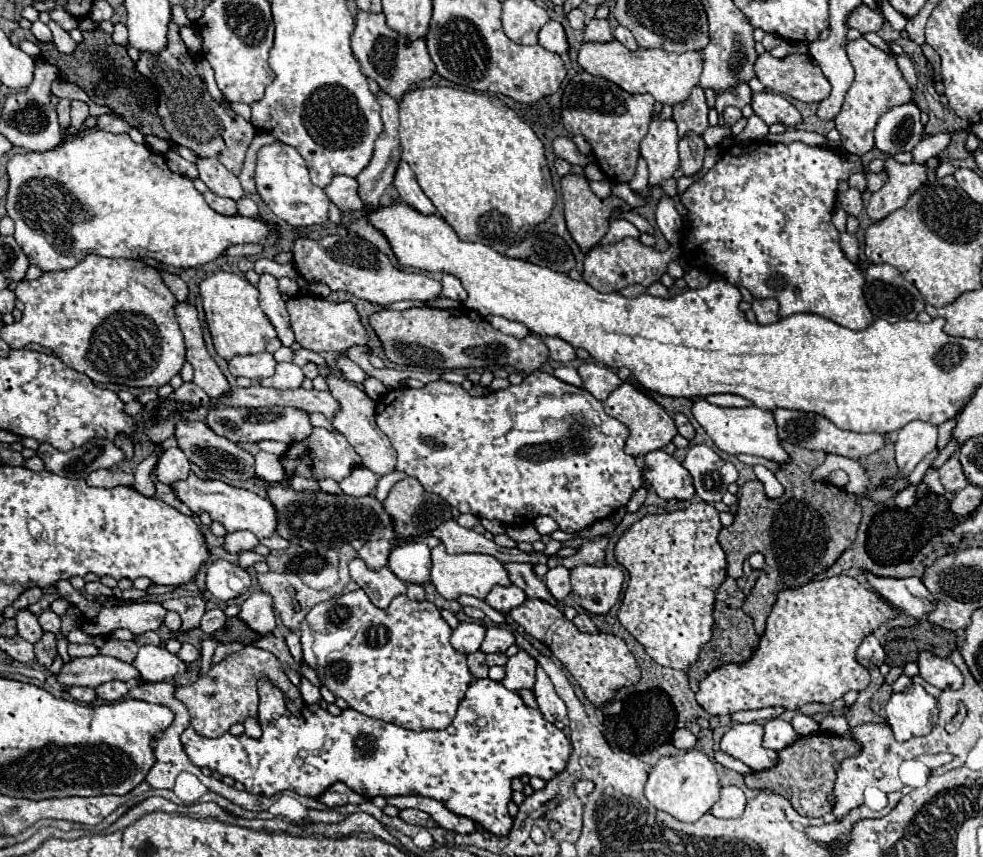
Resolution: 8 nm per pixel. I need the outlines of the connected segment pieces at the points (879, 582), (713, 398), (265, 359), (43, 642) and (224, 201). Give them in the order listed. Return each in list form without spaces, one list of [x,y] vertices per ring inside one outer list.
[[[863,571],[869,585],[895,607],[905,611],[907,615],[919,619],[935,607],[933,595],[925,589],[919,577],[905,579],[887,579],[881,575],[871,575],[871,571]]]
[[[727,393],[727,395],[709,395],[705,399],[711,405],[719,405],[719,407],[749,407],[751,405],[749,399],[745,399],[741,395],[731,395],[731,393]]]
[[[267,351],[257,355],[235,355],[227,363],[229,363],[229,371],[235,377],[247,377],[251,381],[259,381],[275,373],[275,359]]]
[[[45,633],[37,643],[35,643],[35,657],[41,665],[45,665],[47,669],[53,663],[57,649],[55,649],[55,635],[53,633]]]
[[[207,191],[207,193],[205,193],[205,201],[209,203],[211,209],[215,209],[215,211],[221,213],[221,215],[235,215],[235,213],[237,213],[237,209],[235,209],[235,201],[233,201],[233,199],[219,197],[219,195]]]

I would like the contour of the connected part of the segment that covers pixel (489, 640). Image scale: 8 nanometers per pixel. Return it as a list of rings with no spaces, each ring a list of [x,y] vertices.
[[[491,625],[487,627],[487,635],[481,643],[481,651],[483,653],[505,653],[507,647],[511,647],[513,643],[515,643],[513,631],[509,631],[503,625]]]

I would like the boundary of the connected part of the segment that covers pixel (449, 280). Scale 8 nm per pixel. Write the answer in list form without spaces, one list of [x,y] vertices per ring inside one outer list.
[[[443,275],[441,285],[443,285],[443,291],[441,291],[443,297],[457,299],[457,301],[465,301],[465,299],[467,299],[467,291],[463,289],[463,285],[461,285],[461,281],[459,281],[457,277],[453,277],[453,275]]]

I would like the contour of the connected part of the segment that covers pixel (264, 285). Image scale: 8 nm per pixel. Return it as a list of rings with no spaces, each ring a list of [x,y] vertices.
[[[267,273],[261,275],[257,289],[259,289],[259,303],[261,303],[263,313],[273,323],[281,343],[289,347],[295,341],[295,337],[293,337],[293,331],[289,325],[289,313],[287,313],[285,301],[281,299],[281,293],[277,287],[277,277],[267,275]]]

